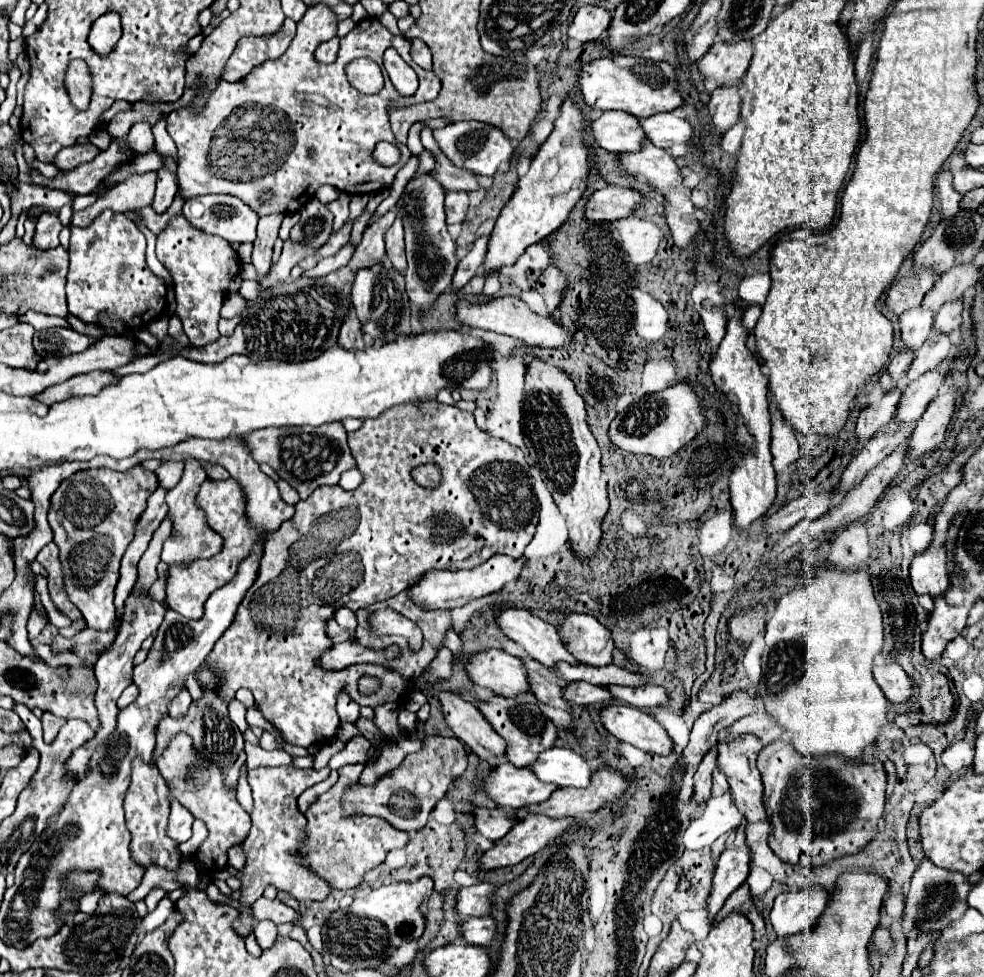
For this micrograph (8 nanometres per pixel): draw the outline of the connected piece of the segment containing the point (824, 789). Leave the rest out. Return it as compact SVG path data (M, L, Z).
M780 738L762 748L758 756L758 768L764 782L764 808L772 824L768 836L770 848L790 864L816 868L828 864L834 858L858 854L878 832L878 824L884 814L886 802L886 772L884 764L874 756L876 744L870 744L862 754L862 760L846 760L846 756L798 756L790 742Z

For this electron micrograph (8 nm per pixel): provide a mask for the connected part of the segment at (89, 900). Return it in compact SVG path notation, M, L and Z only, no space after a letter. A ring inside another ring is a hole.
M94 890L92 894L88 894L84 900L80 900L80 910L82 912L94 912L96 910L96 904L98 904L98 900L104 896L106 892L104 890Z

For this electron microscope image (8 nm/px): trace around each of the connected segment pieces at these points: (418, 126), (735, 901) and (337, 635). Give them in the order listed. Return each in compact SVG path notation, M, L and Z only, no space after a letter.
M419 121L413 124L409 130L407 147L412 155L419 155L422 151L424 151L424 147L421 144L420 139L420 131L423 127L424 123Z
M742 884L724 904L724 908L718 912L718 916L714 918L714 924L718 924L720 920L724 920L726 916L734 914L734 912L742 912L754 926L754 932L762 932L764 930L764 920L760 916L760 912L756 910L754 902L750 900L750 894L748 894L748 886Z
M334 618L328 622L328 636L330 636L334 642L346 642L346 640L350 638L350 634L348 634L344 628L340 628Z

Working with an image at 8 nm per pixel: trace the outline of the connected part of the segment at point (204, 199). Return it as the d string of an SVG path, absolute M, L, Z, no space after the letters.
M210 194L210 196L198 196L192 200L184 202L184 218L198 230L208 232L208 234L218 234L224 240L232 244L242 244L242 242L254 242L256 238L256 224L258 224L258 214L248 208L240 198L236 196L224 196L224 194Z

